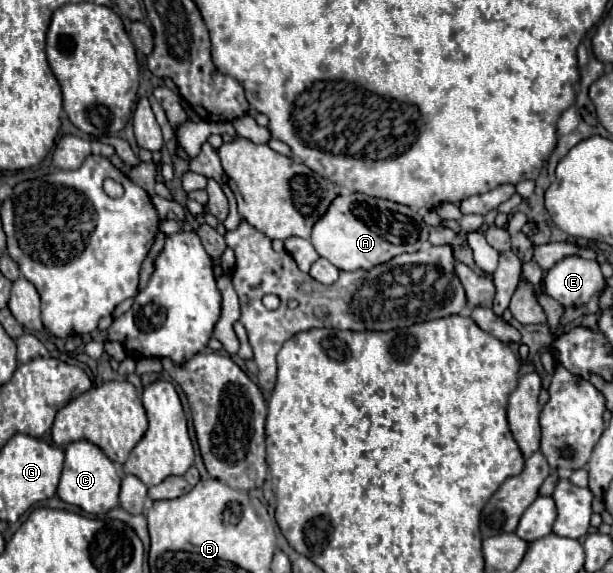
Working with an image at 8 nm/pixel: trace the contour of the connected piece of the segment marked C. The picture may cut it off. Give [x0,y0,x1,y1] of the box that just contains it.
[57,440,121,516]

